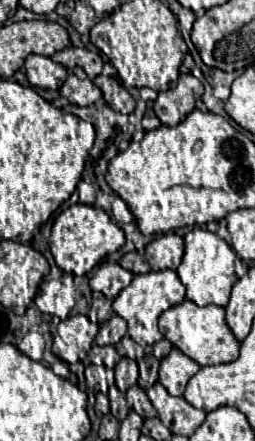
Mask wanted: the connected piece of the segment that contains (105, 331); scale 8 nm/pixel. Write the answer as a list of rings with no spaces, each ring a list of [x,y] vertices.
[[[113,314],[111,320],[100,326],[95,343],[99,346],[116,345],[125,334],[127,334],[127,322],[117,314]]]

